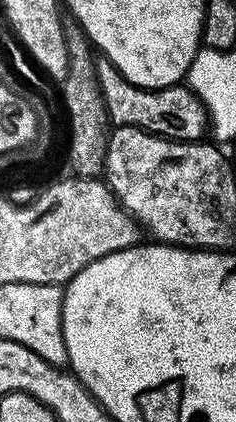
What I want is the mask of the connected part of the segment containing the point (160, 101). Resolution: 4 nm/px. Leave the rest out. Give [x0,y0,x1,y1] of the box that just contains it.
[95,59,208,141]

